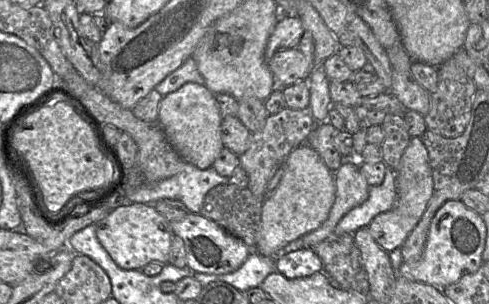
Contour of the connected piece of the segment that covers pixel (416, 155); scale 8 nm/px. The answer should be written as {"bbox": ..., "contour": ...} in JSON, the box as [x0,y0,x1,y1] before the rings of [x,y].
{"bbox":[368,137,433,252],"contour":[[[411,137],[395,171],[396,201],[389,211],[378,214],[368,225],[377,244],[387,252],[401,248],[425,212],[433,194],[428,152],[420,137]]]}

